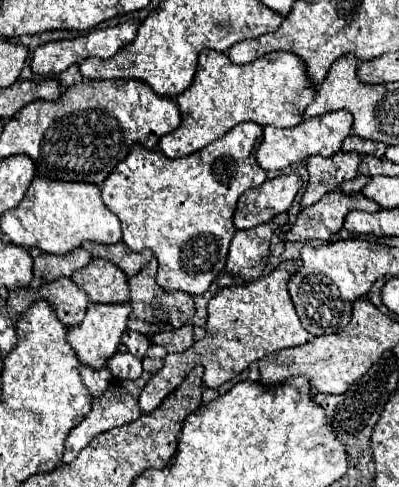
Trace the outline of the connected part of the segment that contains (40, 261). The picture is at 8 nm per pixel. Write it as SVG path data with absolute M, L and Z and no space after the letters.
M32 248L30 254L34 258L34 278L30 282L32 288L42 286L44 282L58 280L60 276L72 276L74 270L84 268L92 260L92 254L84 248L76 248L64 256L46 254L40 252L38 248Z

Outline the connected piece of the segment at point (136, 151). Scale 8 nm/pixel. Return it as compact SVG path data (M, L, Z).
M242 122L226 132L216 142L204 146L200 152L184 158L168 158L158 150L148 150L142 144L134 144L126 160L122 160L102 184L104 204L120 218L122 222L122 240L132 250L152 248L158 258L158 284L168 290L182 290L190 296L204 294L212 280L224 270L228 246L236 232L232 224L232 214L236 202L244 190L256 188L266 180L266 172L256 162L256 150L262 142L262 126L256 122Z

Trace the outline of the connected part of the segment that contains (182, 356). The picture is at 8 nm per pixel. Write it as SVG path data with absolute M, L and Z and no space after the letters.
M286 260L276 266L268 276L244 284L244 286L228 286L218 290L214 298L208 300L208 322L206 336L194 342L186 352L168 354L164 358L162 370L158 370L144 386L138 402L144 412L156 410L156 406L180 386L184 376L194 366L204 366L204 384L208 388L220 388L224 382L238 376L252 362L264 358L266 354L278 352L282 348L294 348L308 342L308 332L302 328L300 318L294 310L286 284L290 276L300 268L302 260Z

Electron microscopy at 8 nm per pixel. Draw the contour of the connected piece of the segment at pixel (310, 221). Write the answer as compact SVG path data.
M342 190L328 192L316 204L312 204L312 208L302 208L292 230L284 236L284 240L330 240L330 236L342 230L344 216L350 210L376 212L380 210L380 206L362 194L346 194Z

